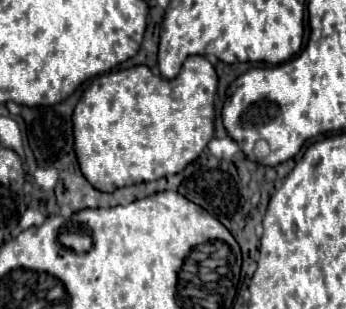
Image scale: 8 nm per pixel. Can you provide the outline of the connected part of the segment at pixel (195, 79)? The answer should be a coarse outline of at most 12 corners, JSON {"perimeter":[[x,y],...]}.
{"perimeter":[[215,67],[95,77],[73,111],[97,191],[181,173],[215,137]]}

